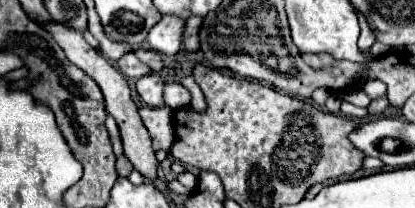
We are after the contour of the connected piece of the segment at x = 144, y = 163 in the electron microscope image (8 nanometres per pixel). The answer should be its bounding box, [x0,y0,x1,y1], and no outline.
[33,18,157,180]

